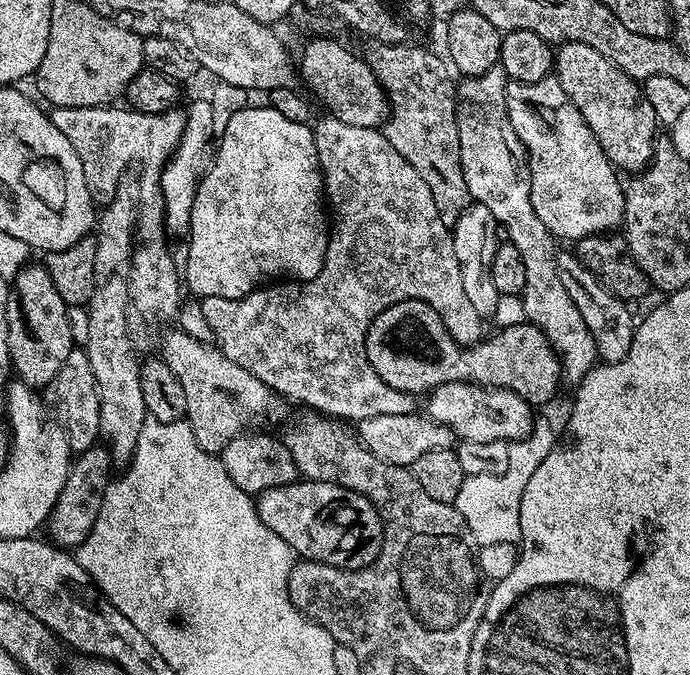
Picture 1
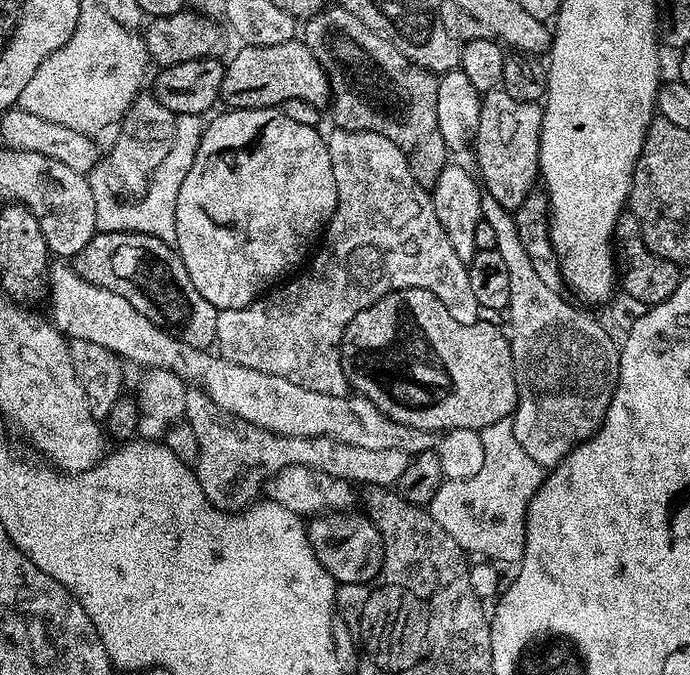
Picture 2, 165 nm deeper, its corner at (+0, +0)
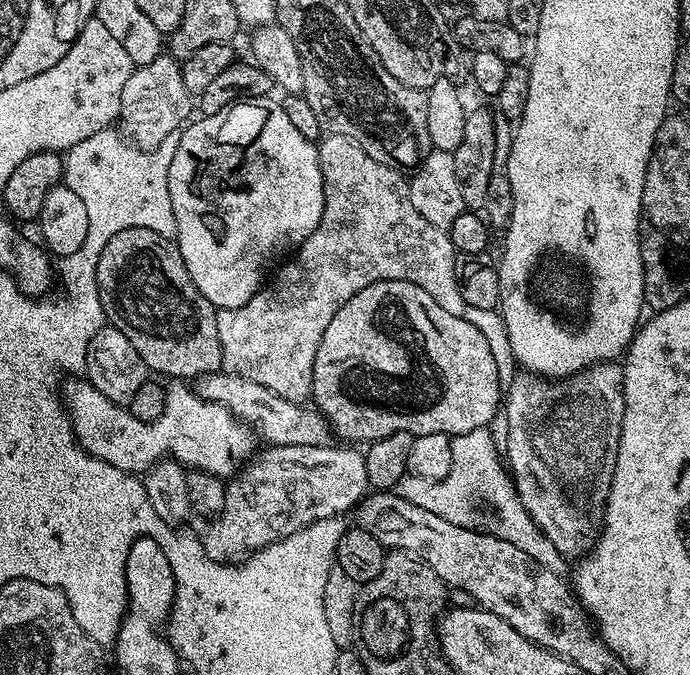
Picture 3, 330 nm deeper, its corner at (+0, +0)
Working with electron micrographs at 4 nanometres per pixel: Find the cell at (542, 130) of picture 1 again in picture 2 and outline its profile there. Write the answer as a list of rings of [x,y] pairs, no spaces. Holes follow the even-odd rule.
[[[503,90],[483,93],[474,149],[480,167],[478,180],[483,191],[502,205],[515,210],[538,184],[540,167],[540,127],[544,113],[539,103],[515,100]]]

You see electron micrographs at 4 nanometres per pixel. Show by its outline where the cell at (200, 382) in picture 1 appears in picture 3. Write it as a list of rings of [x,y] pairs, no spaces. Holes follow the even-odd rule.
[[[317,442],[310,446],[265,447],[266,450],[261,456],[253,455],[239,469],[238,475],[227,481],[224,489],[224,508],[220,515],[215,517],[213,524],[216,525],[212,528],[210,552],[213,557],[225,558],[224,556],[236,556],[239,552],[257,552],[259,548],[270,546],[274,541],[286,538],[314,522],[343,517],[343,512],[351,513],[360,501],[369,495],[365,453],[355,452],[352,449],[355,447],[352,446],[323,448],[322,444]]]

